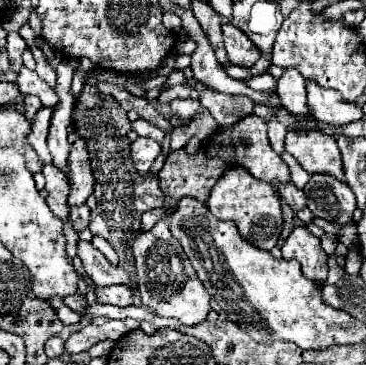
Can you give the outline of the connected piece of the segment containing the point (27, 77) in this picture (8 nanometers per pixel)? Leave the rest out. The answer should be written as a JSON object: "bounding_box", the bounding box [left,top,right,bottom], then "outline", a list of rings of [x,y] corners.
{"bounding_box":[16,67,58,107],"outline":[[[22,67],[20,73],[18,73],[16,83],[18,83],[18,87],[20,87],[20,93],[24,93],[24,95],[26,95],[26,93],[38,95],[44,107],[54,107],[54,105],[58,103],[58,95],[54,93],[54,89],[52,89],[46,81],[42,81],[42,79],[36,75],[36,71],[30,71],[30,69]]]}

